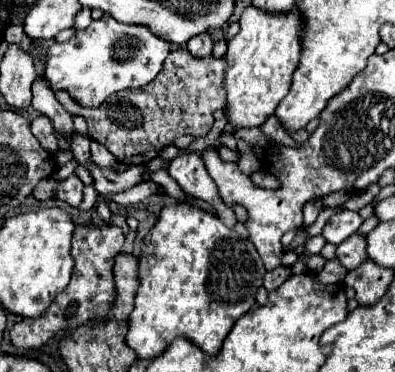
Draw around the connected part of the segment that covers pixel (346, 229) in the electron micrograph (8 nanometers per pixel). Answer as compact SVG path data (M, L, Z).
M339 211L323 227L323 237L327 239L327 243L339 245L349 235L353 235L361 227L361 223L363 219L357 211Z

